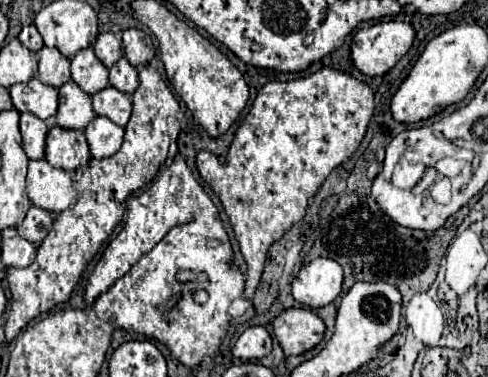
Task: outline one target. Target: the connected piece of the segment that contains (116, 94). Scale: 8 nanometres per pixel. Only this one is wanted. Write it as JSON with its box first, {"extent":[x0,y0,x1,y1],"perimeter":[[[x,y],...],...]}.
{"extent":[93,85,131,127],"perimeter":[[[107,85],[103,91],[93,95],[93,109],[97,115],[109,117],[113,123],[125,127],[131,117],[131,99],[127,93]]]}

